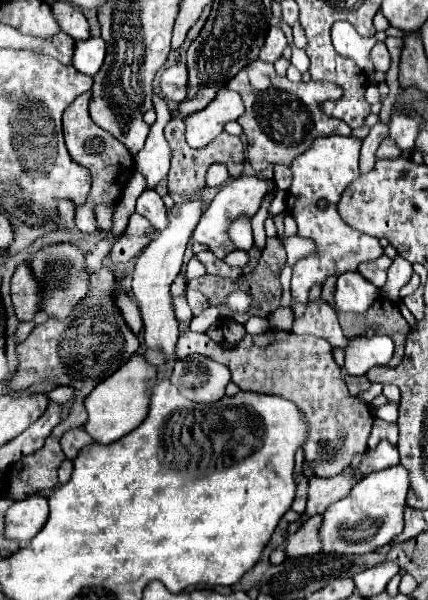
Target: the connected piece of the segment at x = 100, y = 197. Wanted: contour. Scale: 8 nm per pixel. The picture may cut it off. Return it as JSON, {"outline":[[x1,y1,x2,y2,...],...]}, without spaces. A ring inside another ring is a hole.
{"outline":[[90,92,80,94,64,112,62,124,64,124,66,148,72,156,72,160,78,162,80,166,86,166,92,174,92,190,90,190,86,202,76,208,76,226,82,232,92,234,98,230,94,208,100,204,114,206,118,202,124,184,134,174,134,156,122,142,118,142,112,134,106,134,106,130,102,130,98,124,94,124,94,120,88,114,88,100,90,100]]}

